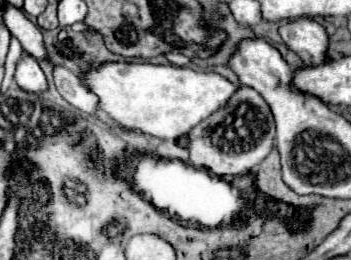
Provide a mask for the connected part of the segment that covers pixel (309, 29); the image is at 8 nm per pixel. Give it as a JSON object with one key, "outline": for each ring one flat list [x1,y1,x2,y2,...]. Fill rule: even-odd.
{"outline":[[312,18,288,20,278,28,282,42,296,52,304,64,318,64,318,60,328,60,328,34]]}

